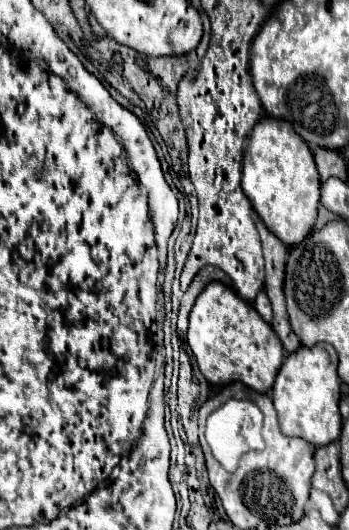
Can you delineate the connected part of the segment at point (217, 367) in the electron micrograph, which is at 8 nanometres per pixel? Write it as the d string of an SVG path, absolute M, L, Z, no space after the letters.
M210 282L194 302L188 326L188 346L192 348L204 378L212 380L210 384L222 386L242 382L256 392L268 392L272 388L284 360L282 342L272 326L254 312L252 304L242 300L222 282Z

